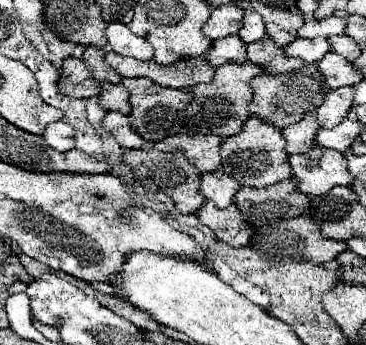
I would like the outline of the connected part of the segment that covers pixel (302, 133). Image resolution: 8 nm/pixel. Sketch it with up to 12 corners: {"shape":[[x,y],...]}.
{"shape":[[316,111],[280,129],[286,155],[306,153],[320,125]]}

